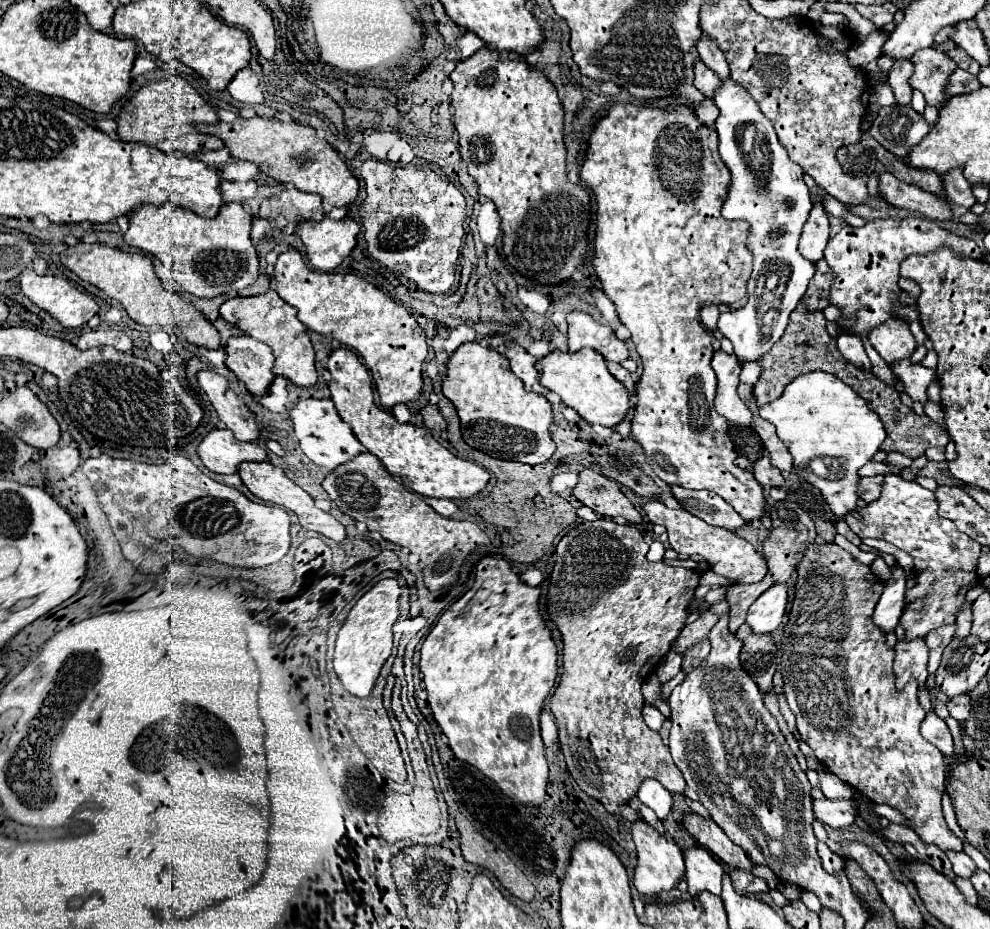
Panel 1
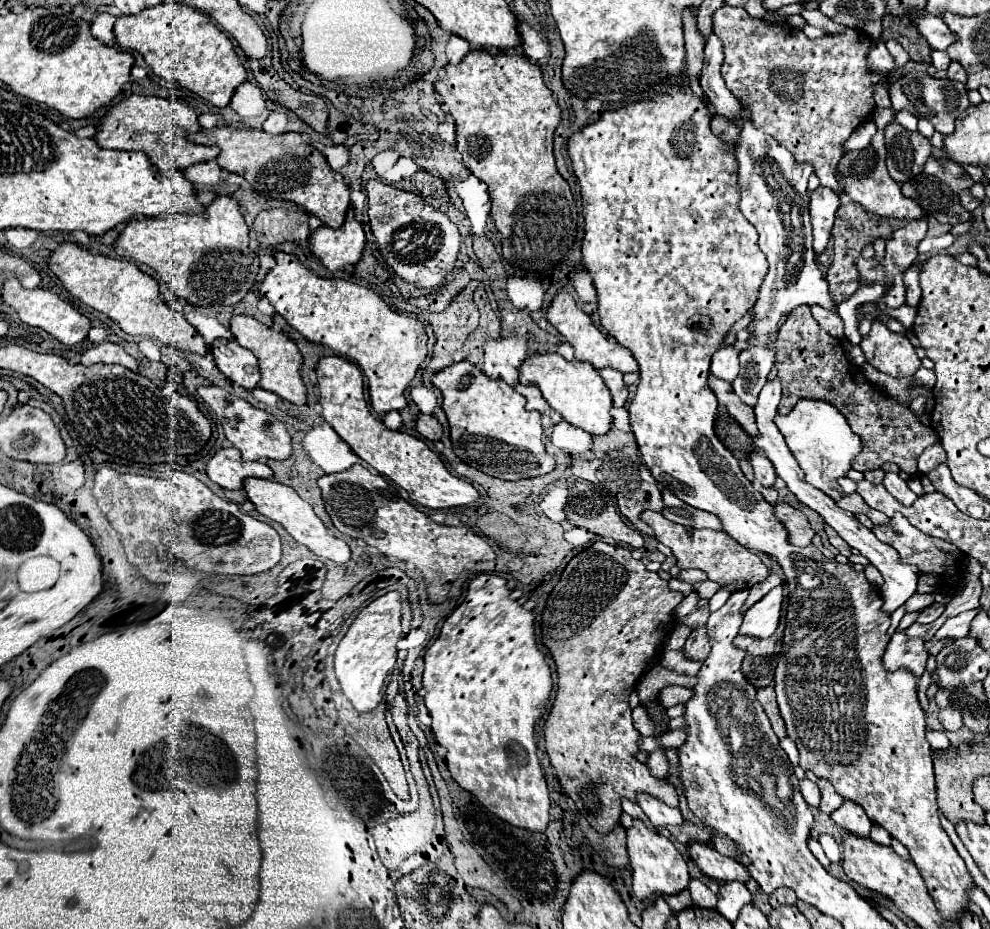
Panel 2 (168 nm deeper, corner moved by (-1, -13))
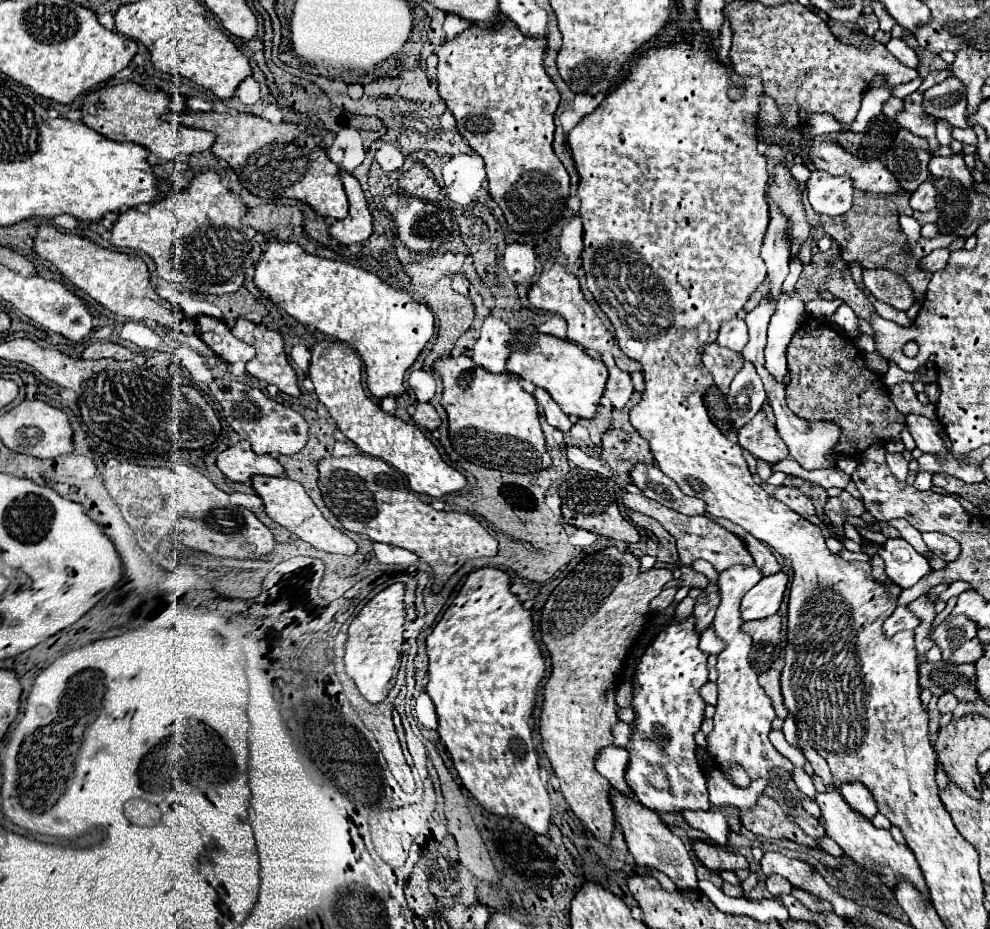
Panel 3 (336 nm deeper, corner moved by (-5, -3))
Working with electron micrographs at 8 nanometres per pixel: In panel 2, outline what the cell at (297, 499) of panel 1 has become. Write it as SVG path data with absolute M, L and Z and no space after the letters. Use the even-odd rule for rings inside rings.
M255 477L245 479L243 487L245 487L245 491L247 491L249 501L253 501L255 509L257 509L261 515L265 515L265 517L269 517L269 519L281 523L281 525L293 535L295 541L303 543L303 545L305 545L307 549L311 549L317 557L321 557L321 559L331 559L331 561L335 561L335 563L345 563L345 561L349 561L349 557L351 557L349 545L347 545L343 539L335 537L335 535L323 525L323 521L315 515L313 507L311 507L309 503L305 503L305 501L295 493L293 487L283 485L283 483L277 483L277 481L273 481L273 479L255 479Z

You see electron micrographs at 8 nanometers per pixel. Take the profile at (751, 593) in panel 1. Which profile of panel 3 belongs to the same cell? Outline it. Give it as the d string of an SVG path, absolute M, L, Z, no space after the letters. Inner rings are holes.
M713 519L713 521L717 521L723 529L729 529L737 537L741 537L741 541L745 541L745 547L749 549L755 565L763 571L763 575L773 575L773 573L777 573L781 569L779 563L777 563L777 559L775 559L775 555L771 553L771 549L765 547L761 541L757 541L751 533L743 531L739 525L735 525L731 521L725 521L725 519Z

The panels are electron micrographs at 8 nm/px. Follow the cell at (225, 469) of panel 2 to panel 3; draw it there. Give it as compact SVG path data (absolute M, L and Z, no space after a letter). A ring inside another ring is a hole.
M239 441L217 455L217 467L223 475L237 483L247 483L253 475L283 475L285 469L271 455L253 453L249 441Z

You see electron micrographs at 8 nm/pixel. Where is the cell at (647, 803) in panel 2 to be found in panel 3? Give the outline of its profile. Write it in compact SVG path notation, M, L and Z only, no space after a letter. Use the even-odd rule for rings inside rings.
M691 615L685 621L673 619L647 645L633 675L631 707L635 711L635 721L631 725L631 741L625 745L625 749L629 749L629 765L625 769L625 777L639 803L653 811L677 813L681 809L709 809L707 779L695 757L695 733L699 731L705 719L705 701L701 699L699 689L707 683L709 655L703 653L697 645L699 633L695 631L695 617Z

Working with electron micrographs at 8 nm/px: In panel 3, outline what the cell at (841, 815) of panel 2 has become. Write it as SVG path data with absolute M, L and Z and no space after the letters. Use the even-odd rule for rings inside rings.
M843 783L841 785L841 793L845 797L845 801L849 801L849 805L859 811L861 815L865 815L867 819L873 819L877 813L877 805L875 799L871 795L871 791L863 785L863 783Z

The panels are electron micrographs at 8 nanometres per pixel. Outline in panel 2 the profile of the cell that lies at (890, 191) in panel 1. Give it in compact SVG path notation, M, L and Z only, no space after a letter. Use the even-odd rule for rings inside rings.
M889 107L889 109L875 109L873 111L873 121L877 125L877 135L873 137L873 149L877 151L878 161L875 171L865 177L865 179L849 179L849 177L843 177L841 179L841 185L843 185L843 191L847 197L851 197L855 203L863 205L865 211L873 213L873 215L879 215L879 217L895 217L895 219L907 219L907 221L913 221L913 219L923 219L925 217L925 211L909 197L905 197L897 185L897 181L889 175L886 166L886 148L884 142L884 129L887 123L891 123L895 119L895 109Z

